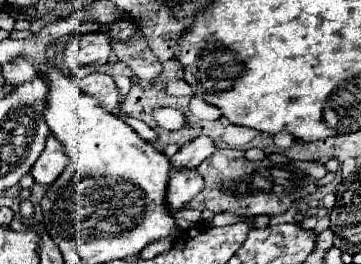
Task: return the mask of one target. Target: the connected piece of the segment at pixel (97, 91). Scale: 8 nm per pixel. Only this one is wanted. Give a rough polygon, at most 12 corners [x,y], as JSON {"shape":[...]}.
{"shape":[[89,73],[79,81],[85,93],[113,111],[117,85],[109,75]]}

